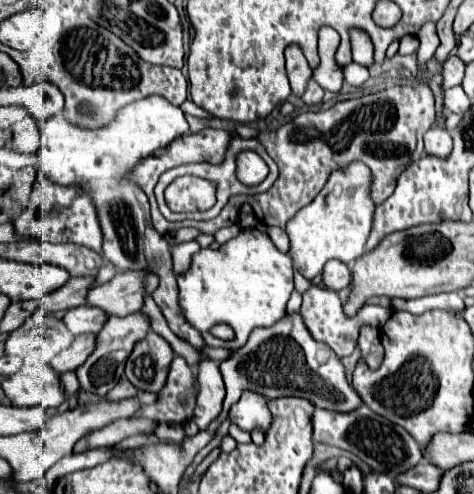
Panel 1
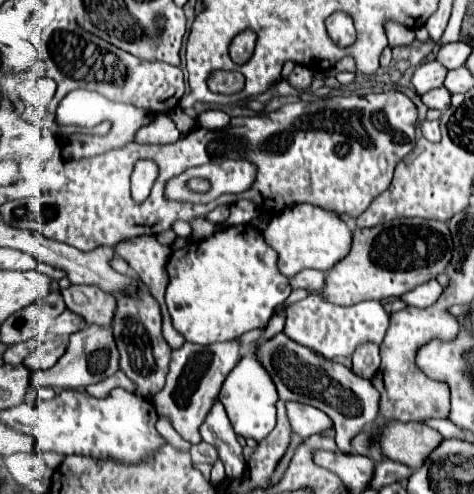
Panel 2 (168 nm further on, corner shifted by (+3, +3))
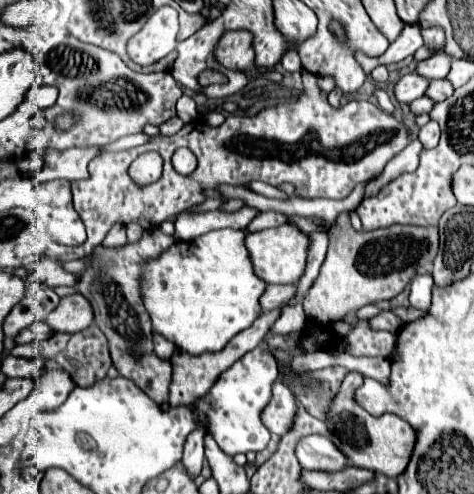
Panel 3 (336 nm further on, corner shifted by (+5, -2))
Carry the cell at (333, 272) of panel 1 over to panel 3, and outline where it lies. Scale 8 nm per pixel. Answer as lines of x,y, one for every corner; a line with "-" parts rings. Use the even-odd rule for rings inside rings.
267,285
265,293
261,295
261,309
271,311
279,305
289,303
289,299
295,295
295,285

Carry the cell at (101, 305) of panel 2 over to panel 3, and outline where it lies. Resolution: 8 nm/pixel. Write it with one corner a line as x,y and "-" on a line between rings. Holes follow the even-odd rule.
75,293
75,295
63,297
59,305
51,313
47,313
41,321
49,325
49,329
53,329
55,333
59,331
77,333
91,325
93,311
91,311
89,301
85,301
81,293

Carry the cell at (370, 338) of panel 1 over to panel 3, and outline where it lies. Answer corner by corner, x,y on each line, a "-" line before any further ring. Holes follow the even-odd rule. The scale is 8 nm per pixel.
351,371
343,379
343,383
327,411
325,425
331,431
331,441
337,445
337,449
341,449
341,453
345,453
345,457
349,459
351,465
369,469
373,473
383,473
387,477
397,477
405,471
409,457
413,453
415,431
411,425
407,425
407,421
399,419
393,413
373,417
365,409
361,409
355,403
355,389
359,387
361,381
363,381
363,375
355,373
355,371

